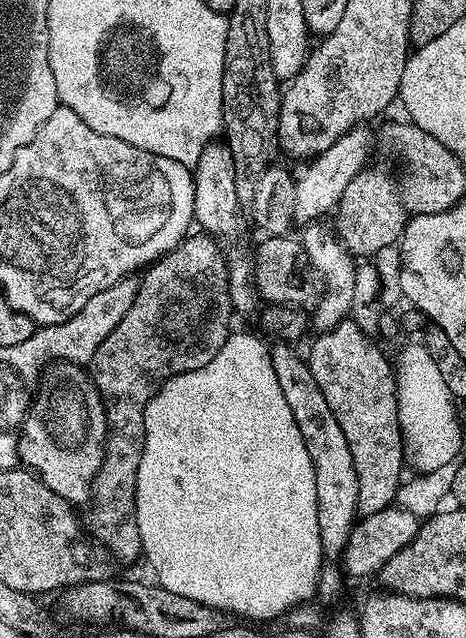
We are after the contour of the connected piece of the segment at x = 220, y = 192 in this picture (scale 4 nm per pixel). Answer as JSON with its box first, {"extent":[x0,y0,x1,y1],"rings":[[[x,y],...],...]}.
{"extent":[193,141,257,315],"rings":[[[212,141],[201,153],[198,164],[193,169],[195,181],[195,217],[194,222],[199,223],[204,232],[217,240],[227,260],[227,276],[229,277],[229,289],[231,290],[231,305],[236,312],[247,315],[257,304],[257,292],[255,289],[255,264],[253,251],[247,248],[247,227],[244,216],[241,214],[239,194],[234,181],[233,157],[226,142]]]}

